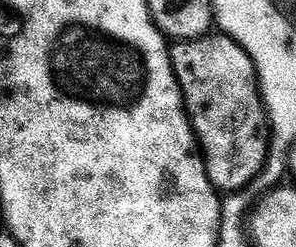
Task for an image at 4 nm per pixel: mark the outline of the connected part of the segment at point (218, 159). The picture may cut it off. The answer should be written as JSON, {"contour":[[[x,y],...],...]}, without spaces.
{"contour":[[[207,35],[198,37],[195,41],[179,41],[170,45],[170,62],[174,68],[174,74],[178,80],[178,86],[182,92],[182,101],[186,104],[186,116],[190,119],[190,126],[194,129],[197,148],[202,154],[202,160],[206,163],[206,174],[215,189],[223,194],[234,194],[244,190],[246,186],[253,182],[260,175],[263,168],[266,167],[266,160],[270,153],[272,144],[272,129],[264,129],[264,147],[258,141],[258,117],[250,117],[246,129],[244,125],[234,129],[234,133],[230,133],[230,139],[226,135],[224,139],[224,107],[232,107],[232,99],[238,107],[238,99],[244,97],[246,87],[250,87],[252,75],[258,75],[256,67],[252,63],[252,59],[242,47],[231,38],[225,35]]]}

